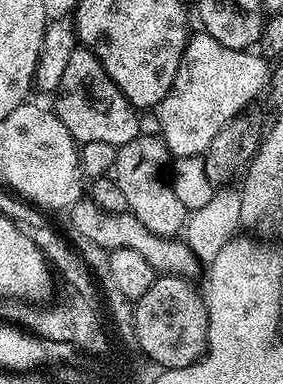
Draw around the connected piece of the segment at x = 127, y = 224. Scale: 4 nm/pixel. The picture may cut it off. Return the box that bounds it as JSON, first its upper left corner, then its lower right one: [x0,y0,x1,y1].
[69,202,197,278]

